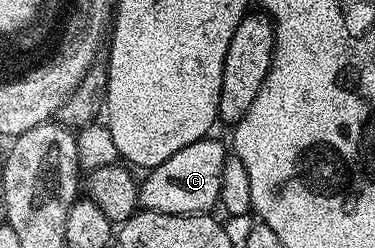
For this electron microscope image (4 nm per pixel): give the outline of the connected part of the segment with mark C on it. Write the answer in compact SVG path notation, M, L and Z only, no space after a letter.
M205 138L182 146L178 154L170 154L157 168L147 169L145 180L139 181L139 207L145 212L161 212L167 216L198 216L213 211L224 188L224 144Z

